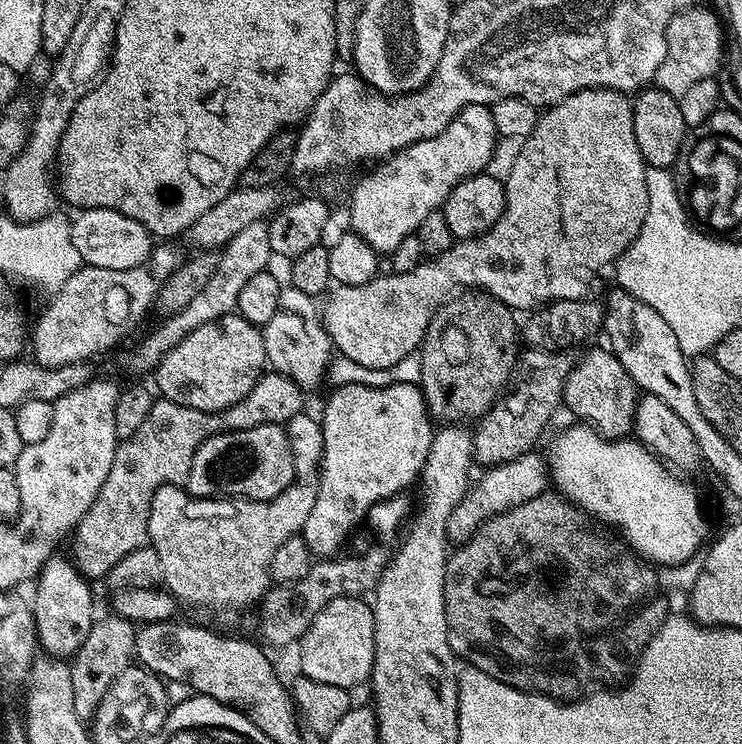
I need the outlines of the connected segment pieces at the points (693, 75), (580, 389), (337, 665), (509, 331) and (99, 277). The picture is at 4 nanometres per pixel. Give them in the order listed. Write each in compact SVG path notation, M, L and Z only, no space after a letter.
M693 6L674 14L666 26L666 58L658 66L655 87L666 90L666 94L680 97L690 86L702 82L702 78L713 78L720 68L720 55L724 52L724 36L720 33L720 20L712 12Z
M601 346L588 351L573 365L563 388L562 402L577 419L591 425L600 435L608 439L623 439L633 429L639 397L640 391L625 367L611 349Z
M355 596L334 598L310 622L298 641L298 648L299 671L314 678L314 682L327 682L330 686L349 690L356 690L359 684L367 685L374 666L374 618L371 607Z
M468 290L463 294L453 295L451 299L441 304L428 324L424 343L418 349L422 366L418 387L424 394L428 414L433 421L444 426L456 426L461 422L468 422L464 420L476 422L481 416L487 416L493 404L501 399L502 393L509 387L517 371L518 353L522 348L522 340L518 335L518 320L516 324L512 316L515 316L513 309L494 299L488 292L479 290Z
M160 242L152 249L151 258L144 264L134 266L130 270L106 270L105 268L89 268L82 266L61 288L51 293L44 313L36 320L36 329L30 332L30 352L34 355L35 363L44 368L57 368L67 364L82 364L91 361L91 356L99 352L108 352L115 344L120 344L127 338L128 332L136 328L144 320L144 315L153 309L158 298L158 290L167 282L172 274L180 269L182 255L175 248L175 243Z

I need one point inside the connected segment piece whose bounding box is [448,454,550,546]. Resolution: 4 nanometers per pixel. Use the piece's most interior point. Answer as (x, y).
(507, 485)

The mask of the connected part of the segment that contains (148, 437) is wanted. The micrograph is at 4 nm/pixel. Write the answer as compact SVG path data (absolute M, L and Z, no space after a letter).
M265 371L263 376L254 382L254 390L242 398L242 402L234 402L234 406L223 408L220 412L203 412L187 408L181 404L175 404L169 400L160 398L155 401L139 430L130 438L119 441L114 454L114 462L110 466L110 474L106 474L106 482L102 482L102 490L98 498L86 510L79 524L74 529L72 540L71 559L77 570L89 581L107 577L110 570L114 570L117 562L122 562L130 550L138 550L149 543L148 523L150 522L150 502L154 494L163 484L169 482L187 481L190 474L190 466L194 462L194 454L210 437L217 432L237 432L238 430L250 430L254 426L263 424L282 424L287 426L290 418L294 418L299 412L305 411L304 396L305 389L300 388L290 378L286 378L280 372Z

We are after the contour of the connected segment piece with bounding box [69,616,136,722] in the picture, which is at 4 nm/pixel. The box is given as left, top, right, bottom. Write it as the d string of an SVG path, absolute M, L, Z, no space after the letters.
M109 617L93 623L90 634L86 636L69 665L74 691L74 710L80 720L85 722L91 721L98 702L105 696L113 681L131 665L135 655L135 625L125 618Z

